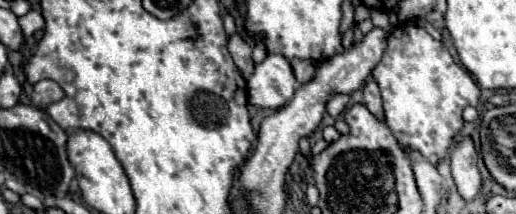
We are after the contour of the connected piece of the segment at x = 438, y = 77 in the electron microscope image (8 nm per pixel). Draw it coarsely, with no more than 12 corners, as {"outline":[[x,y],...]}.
{"outline":[[400,26],[372,70],[384,124],[438,166],[480,90]]}

